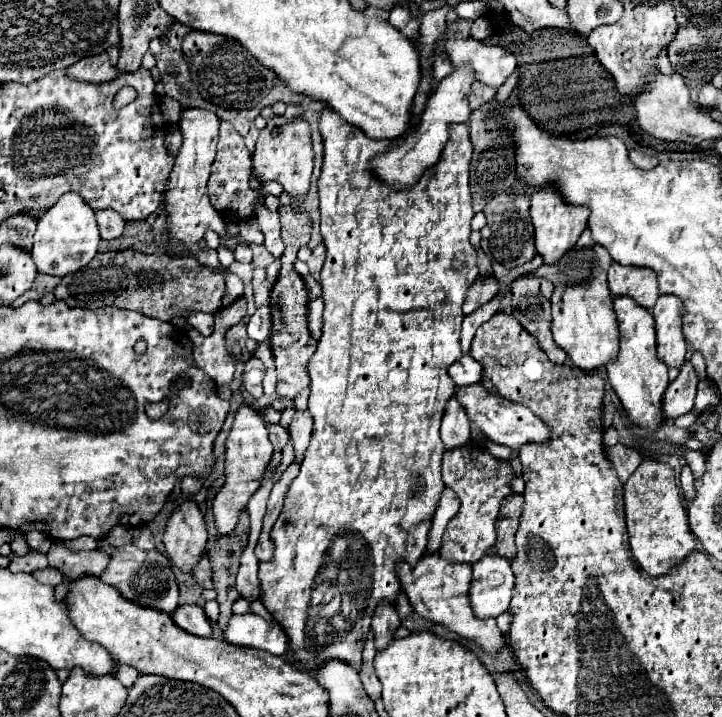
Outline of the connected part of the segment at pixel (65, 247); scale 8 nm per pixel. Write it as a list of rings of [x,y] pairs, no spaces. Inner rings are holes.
[[[70,192],[60,196],[60,200],[50,210],[46,210],[44,216],[38,220],[32,258],[38,272],[52,276],[66,276],[70,272],[84,268],[96,256],[98,242],[100,242],[100,234],[98,234],[94,210],[88,208],[88,204],[80,196]]]

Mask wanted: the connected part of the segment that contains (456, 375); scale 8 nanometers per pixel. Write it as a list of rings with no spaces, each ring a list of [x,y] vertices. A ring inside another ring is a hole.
[[[464,354],[460,360],[456,360],[448,368],[448,374],[456,382],[456,386],[474,384],[474,382],[480,382],[480,378],[482,378],[482,366],[470,354]]]

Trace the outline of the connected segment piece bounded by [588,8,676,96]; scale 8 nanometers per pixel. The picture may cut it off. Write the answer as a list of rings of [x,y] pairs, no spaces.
[[[626,8],[624,16],[620,22],[612,26],[600,26],[590,32],[588,44],[594,48],[600,64],[612,74],[616,80],[616,88],[620,94],[636,94],[640,92],[638,84],[650,74],[658,70],[656,64],[656,54],[662,46],[666,46],[672,40],[672,34],[676,30],[676,20],[674,20],[674,10],[640,10],[640,8]]]

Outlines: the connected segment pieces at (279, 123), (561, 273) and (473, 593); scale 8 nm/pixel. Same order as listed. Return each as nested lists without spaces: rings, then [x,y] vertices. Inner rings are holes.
[[[272,116],[264,130],[260,130],[256,150],[254,150],[254,170],[260,182],[278,180],[284,192],[292,198],[294,204],[302,204],[310,190],[312,176],[312,138],[310,124],[302,118]]]
[[[584,232],[578,244],[568,250],[558,262],[542,264],[532,276],[548,278],[554,284],[552,302],[552,334],[554,342],[566,350],[576,368],[584,372],[596,372],[618,356],[618,330],[616,314],[612,310],[612,294],[606,282],[606,272],[612,264],[608,252]]]
[[[486,554],[474,564],[472,584],[470,584],[470,606],[474,616],[480,620],[496,618],[510,606],[510,596],[514,588],[514,574],[510,562],[498,554]]]

